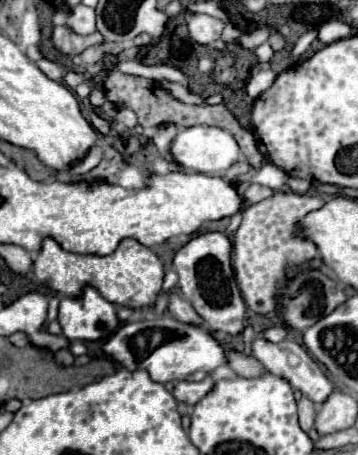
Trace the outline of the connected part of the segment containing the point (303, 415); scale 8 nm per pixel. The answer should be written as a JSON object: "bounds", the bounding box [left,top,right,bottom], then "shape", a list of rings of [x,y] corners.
{"bounds":[297,397,317,433],"shape":[[[301,397],[297,407],[299,407],[299,423],[301,423],[303,431],[307,431],[307,433],[313,431],[313,423],[315,423],[315,415],[317,415],[317,405],[311,399]]]}

